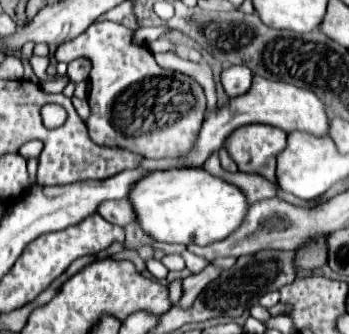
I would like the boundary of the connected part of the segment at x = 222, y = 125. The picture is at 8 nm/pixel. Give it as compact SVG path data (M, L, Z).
M255 77L251 91L247 91L241 97L229 99L229 103L225 107L215 109L207 115L207 119L203 121L201 133L199 133L197 141L193 143L191 151L179 157L185 163L183 167L201 167L211 157L211 153L215 153L223 147L225 139L235 129L239 129L247 123L265 123L265 125L279 127L285 133L303 131L303 133L311 133L315 137L323 137L329 131L329 117L327 117L325 105L323 105L323 101L319 101L319 97L315 93L311 93L309 89L299 89L295 85L281 83L281 81L269 81L263 77Z

